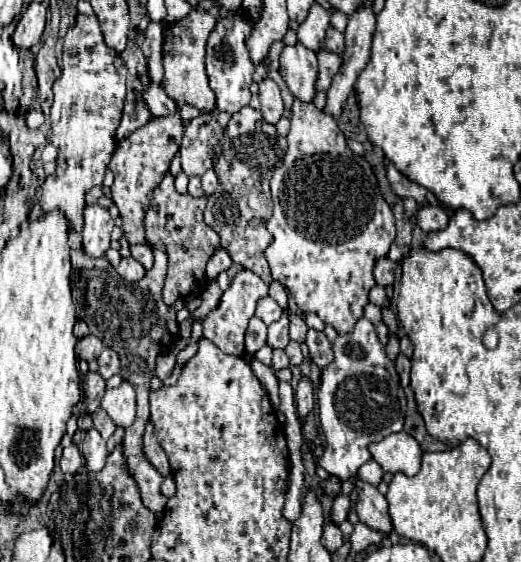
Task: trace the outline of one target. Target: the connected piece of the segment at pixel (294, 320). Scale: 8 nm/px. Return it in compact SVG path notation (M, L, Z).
M289 312L289 336L291 336L291 340L303 342L305 334L307 334L307 324L303 322L303 318L299 314Z

